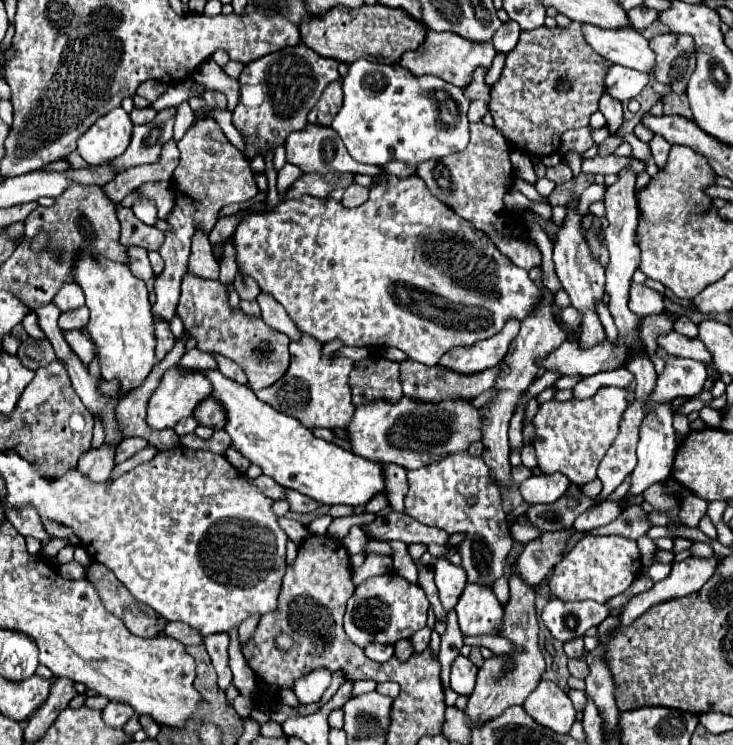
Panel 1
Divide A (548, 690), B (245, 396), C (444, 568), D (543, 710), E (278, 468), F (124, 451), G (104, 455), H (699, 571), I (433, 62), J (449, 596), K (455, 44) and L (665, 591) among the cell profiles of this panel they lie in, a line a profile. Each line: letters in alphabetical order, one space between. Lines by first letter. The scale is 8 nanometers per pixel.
A D
B E
C J
F
G
H L
I K

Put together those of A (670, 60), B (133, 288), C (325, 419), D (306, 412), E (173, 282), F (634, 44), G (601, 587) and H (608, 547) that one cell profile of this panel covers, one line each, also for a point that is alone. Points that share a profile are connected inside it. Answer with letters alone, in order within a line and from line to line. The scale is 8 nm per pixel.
A
B
C D
E
F
G H

